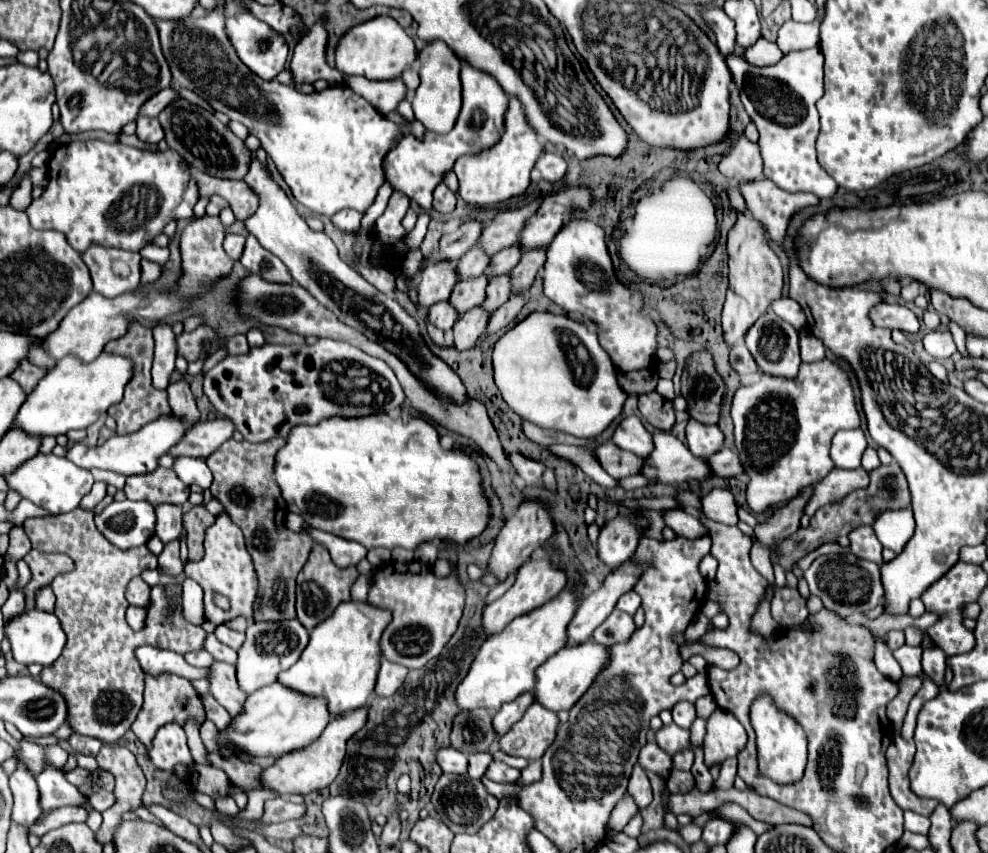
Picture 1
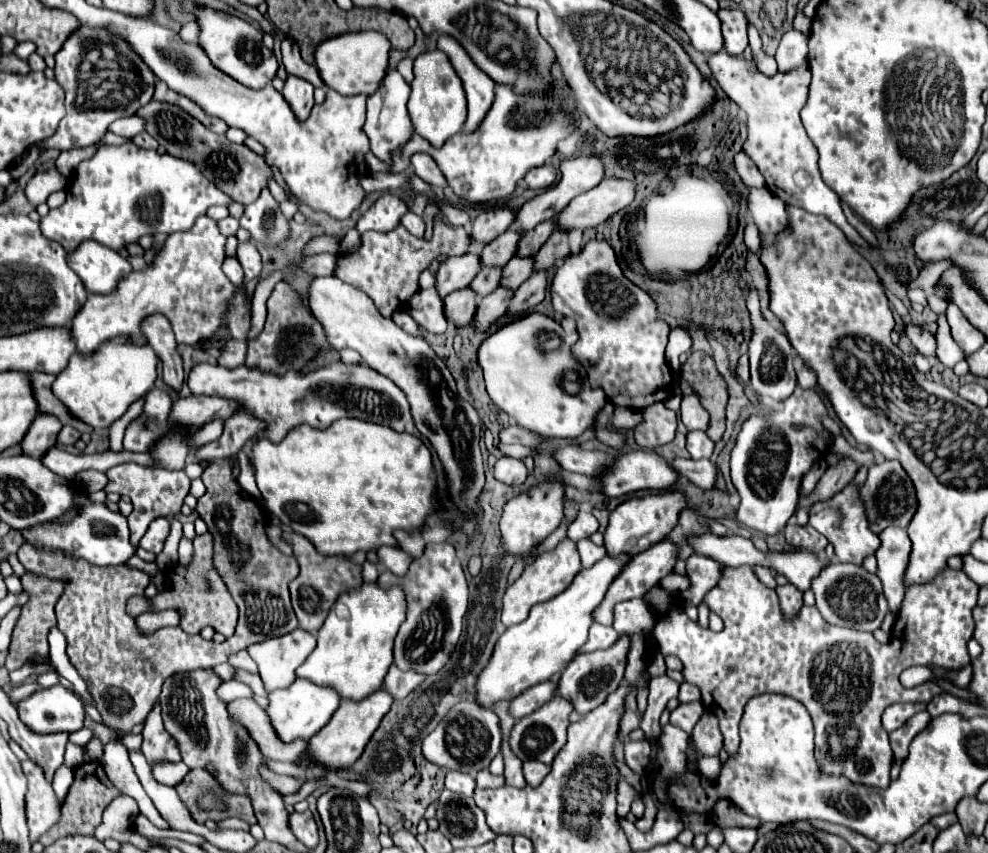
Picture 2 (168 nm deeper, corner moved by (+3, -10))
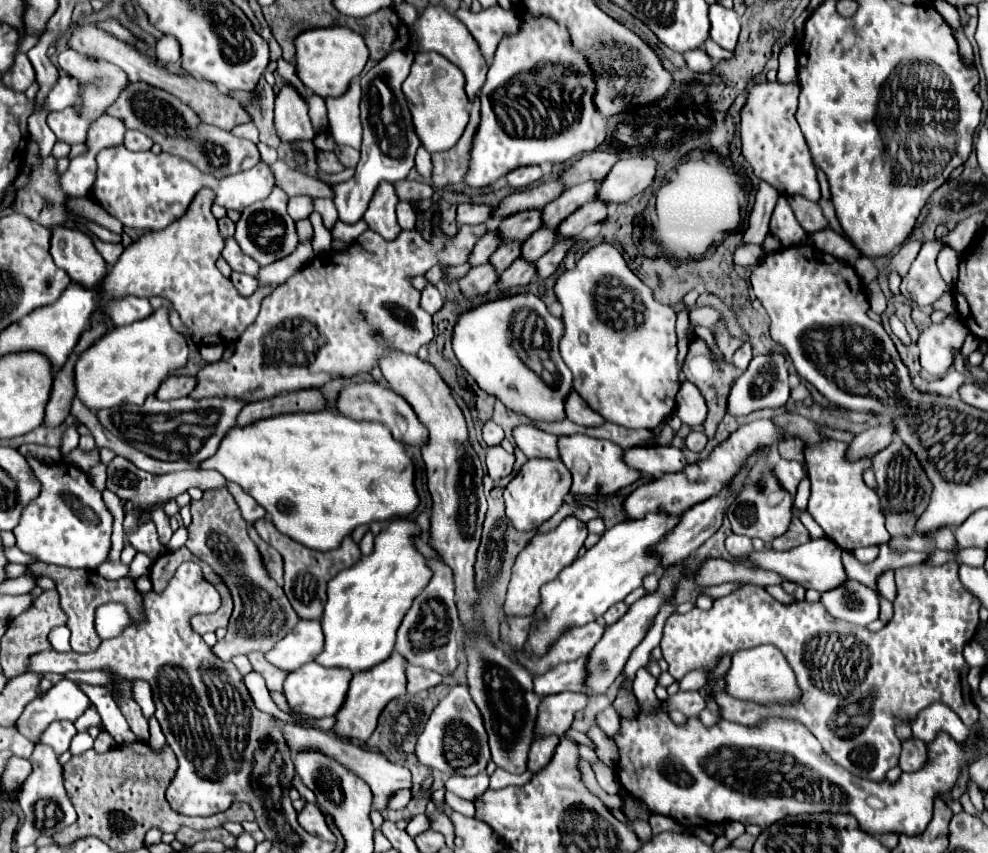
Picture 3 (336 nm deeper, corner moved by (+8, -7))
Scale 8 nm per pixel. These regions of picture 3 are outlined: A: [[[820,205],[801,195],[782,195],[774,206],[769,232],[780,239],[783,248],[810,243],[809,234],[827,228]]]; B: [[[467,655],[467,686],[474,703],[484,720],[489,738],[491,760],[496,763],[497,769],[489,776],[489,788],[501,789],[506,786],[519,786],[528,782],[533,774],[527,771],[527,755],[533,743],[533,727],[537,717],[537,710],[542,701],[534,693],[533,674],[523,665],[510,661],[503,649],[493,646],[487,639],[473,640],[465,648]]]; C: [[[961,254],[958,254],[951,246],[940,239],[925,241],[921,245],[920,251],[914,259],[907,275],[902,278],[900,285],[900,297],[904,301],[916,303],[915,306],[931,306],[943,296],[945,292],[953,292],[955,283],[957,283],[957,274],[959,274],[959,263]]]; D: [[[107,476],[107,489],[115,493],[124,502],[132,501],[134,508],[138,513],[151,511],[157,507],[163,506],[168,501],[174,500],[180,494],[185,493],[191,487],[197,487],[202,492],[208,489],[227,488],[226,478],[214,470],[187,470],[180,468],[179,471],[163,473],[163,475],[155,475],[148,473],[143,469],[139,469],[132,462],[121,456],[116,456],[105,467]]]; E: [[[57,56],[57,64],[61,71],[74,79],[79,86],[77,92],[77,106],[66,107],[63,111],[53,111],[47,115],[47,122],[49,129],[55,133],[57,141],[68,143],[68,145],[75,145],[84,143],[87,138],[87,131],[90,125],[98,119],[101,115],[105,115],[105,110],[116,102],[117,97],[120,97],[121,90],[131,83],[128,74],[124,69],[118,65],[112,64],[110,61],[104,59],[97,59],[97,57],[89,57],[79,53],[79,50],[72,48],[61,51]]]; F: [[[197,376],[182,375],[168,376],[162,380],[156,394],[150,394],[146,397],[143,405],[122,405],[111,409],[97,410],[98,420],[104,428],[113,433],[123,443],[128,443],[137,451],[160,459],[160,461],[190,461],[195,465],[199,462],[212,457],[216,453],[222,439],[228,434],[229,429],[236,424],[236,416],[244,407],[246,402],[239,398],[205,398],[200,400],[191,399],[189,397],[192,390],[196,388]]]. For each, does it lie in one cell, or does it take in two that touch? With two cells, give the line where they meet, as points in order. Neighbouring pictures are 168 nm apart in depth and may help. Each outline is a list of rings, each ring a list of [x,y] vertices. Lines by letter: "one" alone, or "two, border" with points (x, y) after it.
A: two, border (787, 198), (797, 222), (808, 234)
B: two, border (497, 768), (501, 767), (515, 774), (526, 771)
C: two, border (947, 247), (936, 258), (936, 267), (947, 287), (947, 291)
D: one
E: one
F: two, border (154, 394), (160, 399), (188, 396)

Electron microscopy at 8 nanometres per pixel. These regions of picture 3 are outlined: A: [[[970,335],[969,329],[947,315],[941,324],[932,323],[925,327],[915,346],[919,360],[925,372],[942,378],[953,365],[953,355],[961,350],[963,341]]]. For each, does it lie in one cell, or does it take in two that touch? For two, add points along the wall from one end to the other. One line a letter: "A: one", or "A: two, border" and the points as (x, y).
A: one

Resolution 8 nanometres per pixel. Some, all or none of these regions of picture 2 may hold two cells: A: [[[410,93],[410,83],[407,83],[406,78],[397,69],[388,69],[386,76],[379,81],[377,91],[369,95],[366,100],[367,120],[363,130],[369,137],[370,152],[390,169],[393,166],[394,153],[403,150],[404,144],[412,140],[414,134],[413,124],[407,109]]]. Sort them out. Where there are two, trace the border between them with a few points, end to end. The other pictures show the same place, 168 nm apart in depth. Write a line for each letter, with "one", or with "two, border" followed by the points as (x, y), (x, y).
A: one

